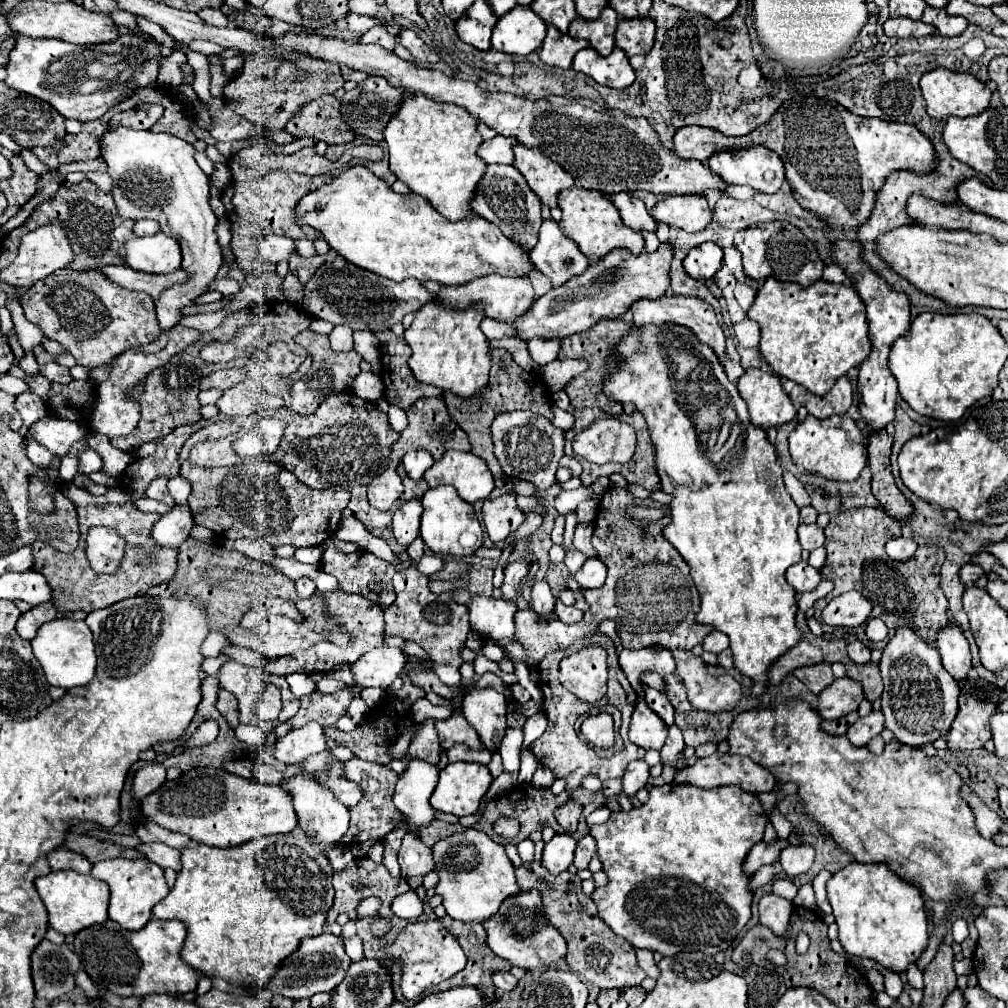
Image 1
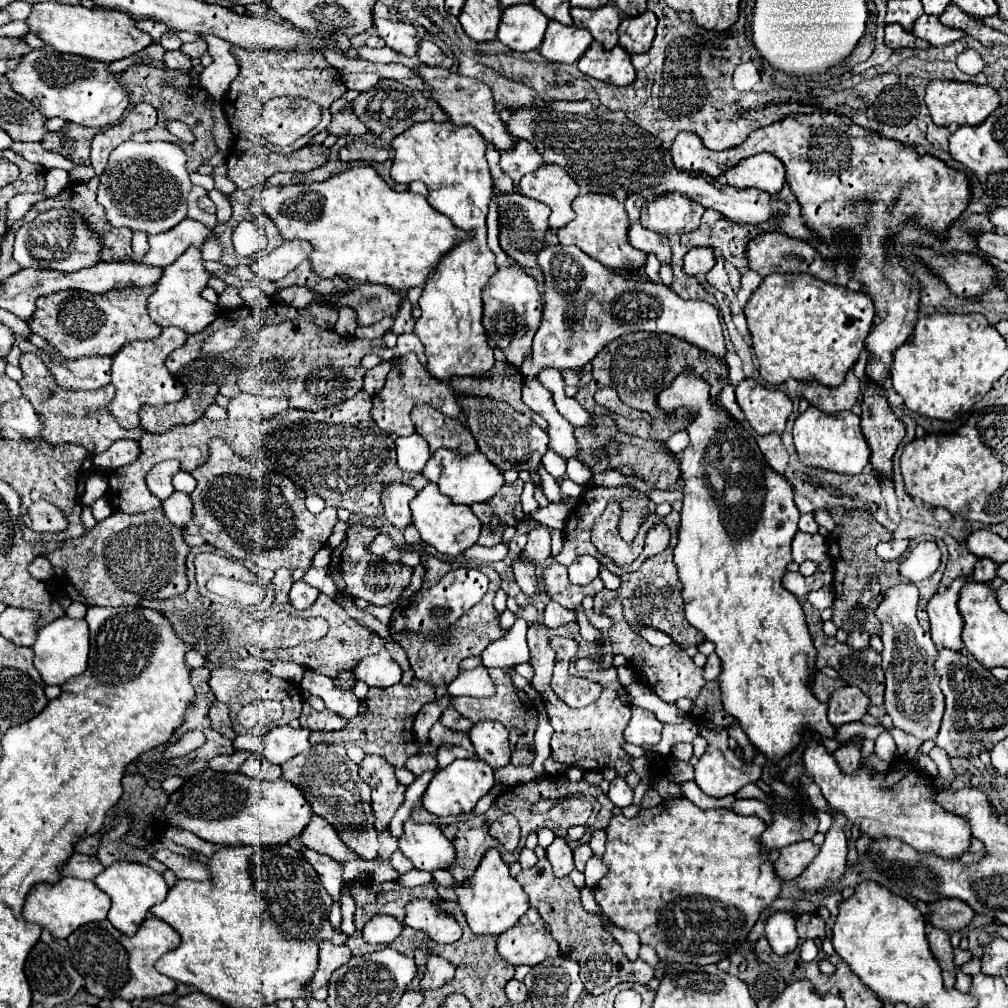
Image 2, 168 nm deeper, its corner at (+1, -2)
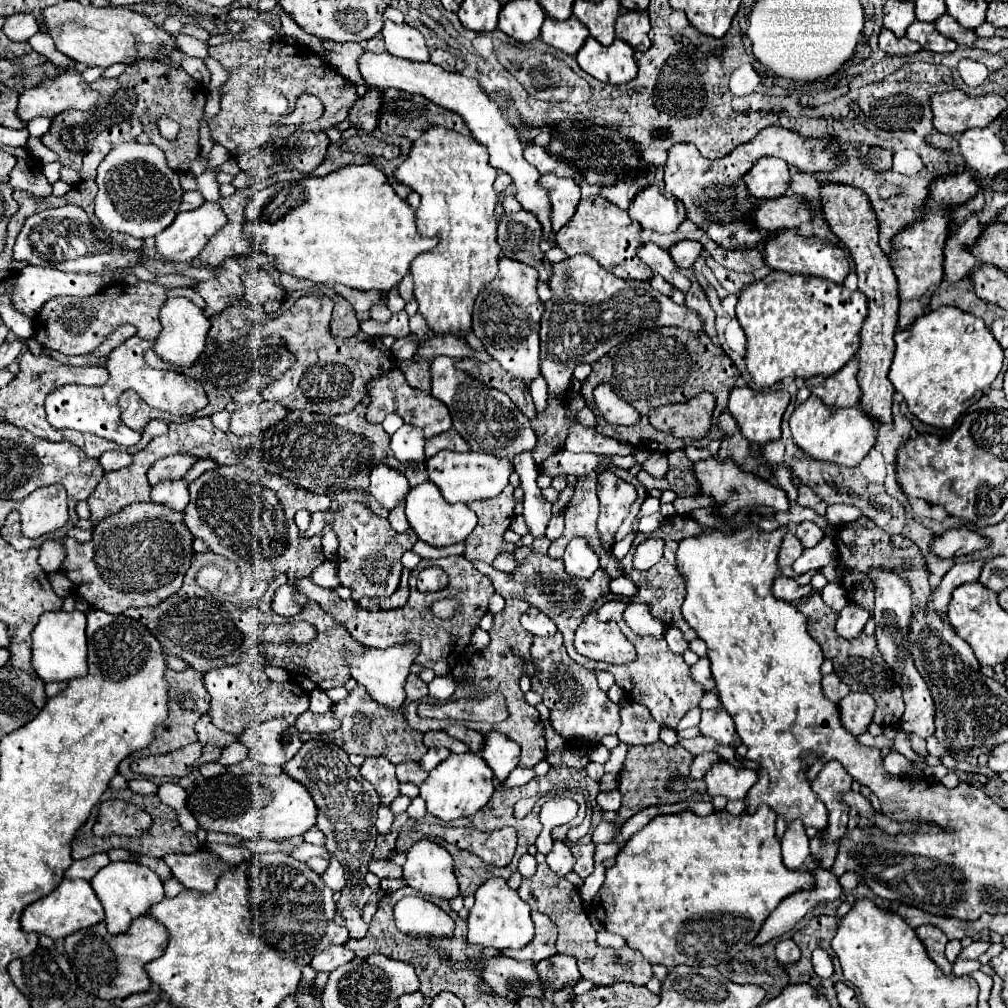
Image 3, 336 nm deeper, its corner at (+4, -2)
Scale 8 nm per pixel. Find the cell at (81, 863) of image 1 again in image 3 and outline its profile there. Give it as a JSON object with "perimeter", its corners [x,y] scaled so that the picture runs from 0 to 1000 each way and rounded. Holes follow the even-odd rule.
{"perimeter":[[[104,845],[86,849],[82,853],[74,853],[66,863],[64,863],[64,871],[82,871],[82,873],[90,873],[98,861],[108,857],[108,849]]]}

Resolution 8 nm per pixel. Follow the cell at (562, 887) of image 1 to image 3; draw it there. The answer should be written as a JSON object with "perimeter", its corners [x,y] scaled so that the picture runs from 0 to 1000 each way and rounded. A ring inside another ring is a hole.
{"perimeter":[[[535,857],[531,869],[521,871],[513,885],[515,885],[517,893],[521,893],[527,899],[527,903],[543,907],[549,913],[549,917],[555,923],[553,942],[557,946],[566,946],[572,952],[574,964],[580,972],[586,972],[592,978],[604,978],[610,974],[624,974],[624,976],[640,978],[648,970],[646,956],[636,948],[636,944],[626,942],[626,940],[614,940],[614,942],[598,940],[590,935],[592,927],[590,927],[586,913],[580,905],[574,883],[566,875],[563,875],[561,871],[549,867],[543,857]]]}

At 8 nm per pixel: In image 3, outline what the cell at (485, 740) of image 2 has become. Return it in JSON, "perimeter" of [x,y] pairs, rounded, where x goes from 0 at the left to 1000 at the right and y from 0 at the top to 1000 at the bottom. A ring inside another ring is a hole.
{"perimeter":[[[495,726],[485,728],[477,744],[477,750],[483,756],[483,760],[489,764],[493,776],[503,774],[505,766],[515,758],[515,748],[517,748],[517,742],[505,732],[497,730]]]}

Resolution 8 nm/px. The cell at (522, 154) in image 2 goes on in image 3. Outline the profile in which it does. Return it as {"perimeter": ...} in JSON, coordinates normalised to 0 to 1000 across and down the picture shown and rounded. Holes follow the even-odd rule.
{"perimeter":[[[525,143],[521,147],[521,159],[525,163],[529,163],[535,173],[553,173],[553,175],[561,175],[561,177],[568,177],[572,183],[576,181],[576,175],[572,173],[572,169],[568,167],[568,163],[561,163],[561,159],[553,159],[553,155],[545,153],[543,147],[539,145],[531,145],[531,143]],[[574,175],[574,177],[572,177]]]}

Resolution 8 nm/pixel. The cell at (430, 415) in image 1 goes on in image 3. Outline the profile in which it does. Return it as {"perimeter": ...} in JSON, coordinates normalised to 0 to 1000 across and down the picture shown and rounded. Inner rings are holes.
{"perimeter":[[[443,427],[438,433],[432,433],[428,437],[424,437],[422,440],[422,452],[428,454],[438,446],[451,446],[451,448],[465,448],[465,440],[453,431],[453,427]]]}

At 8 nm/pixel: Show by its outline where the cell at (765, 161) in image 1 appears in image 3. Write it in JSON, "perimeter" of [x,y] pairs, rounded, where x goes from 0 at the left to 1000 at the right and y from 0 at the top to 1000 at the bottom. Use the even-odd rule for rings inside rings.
{"perimeter":[[[773,157],[751,159],[747,167],[739,173],[739,183],[743,190],[753,198],[775,196],[785,183],[781,161]]]}

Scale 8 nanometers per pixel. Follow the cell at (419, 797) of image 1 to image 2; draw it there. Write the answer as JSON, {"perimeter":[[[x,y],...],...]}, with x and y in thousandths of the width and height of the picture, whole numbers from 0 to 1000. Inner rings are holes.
{"perimeter":[[[405,812],[397,829],[397,843],[415,863],[423,865],[442,861],[450,853],[450,839],[431,815],[413,817]]]}

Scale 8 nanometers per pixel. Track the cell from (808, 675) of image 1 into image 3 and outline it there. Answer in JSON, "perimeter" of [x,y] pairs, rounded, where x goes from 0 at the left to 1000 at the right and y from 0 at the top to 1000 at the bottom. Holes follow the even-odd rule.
{"perimeter":[[[824,667],[824,669],[816,671],[816,687],[824,696],[832,696],[834,692],[838,692],[842,688],[842,681],[836,679],[828,667]]]}

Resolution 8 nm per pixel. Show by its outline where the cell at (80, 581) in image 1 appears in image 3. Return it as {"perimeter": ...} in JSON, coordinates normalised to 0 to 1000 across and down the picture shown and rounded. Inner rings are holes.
{"perimeter":[[[134,498],[118,506],[116,510],[100,516],[92,526],[90,538],[76,538],[72,534],[64,534],[66,554],[63,558],[63,569],[72,577],[72,585],[80,589],[88,601],[104,605],[108,609],[120,609],[126,603],[142,603],[156,601],[170,589],[174,589],[184,573],[184,567],[191,556],[191,530],[182,518],[180,508],[172,508],[160,500],[152,498]]]}

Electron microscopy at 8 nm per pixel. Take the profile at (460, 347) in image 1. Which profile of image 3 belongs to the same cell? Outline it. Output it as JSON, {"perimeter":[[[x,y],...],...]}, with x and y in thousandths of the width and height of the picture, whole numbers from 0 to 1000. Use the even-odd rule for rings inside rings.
{"perimeter":[[[426,127],[416,139],[410,141],[406,157],[394,167],[392,175],[396,181],[408,185],[416,194],[418,202],[412,210],[414,228],[418,234],[436,236],[436,242],[428,250],[420,250],[408,262],[408,274],[412,280],[412,298],[416,300],[416,310],[424,317],[424,323],[432,331],[453,331],[457,327],[467,327],[467,310],[475,288],[493,274],[493,260],[497,254],[497,244],[493,242],[493,216],[491,200],[493,192],[489,188],[493,169],[485,163],[481,147],[455,131],[445,131],[443,127]]]}

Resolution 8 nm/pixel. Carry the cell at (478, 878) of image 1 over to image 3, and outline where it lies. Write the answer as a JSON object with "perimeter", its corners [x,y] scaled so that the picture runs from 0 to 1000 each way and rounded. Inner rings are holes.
{"perimeter":[[[487,871],[471,885],[471,899],[465,903],[463,917],[465,917],[463,933],[465,937],[473,938],[501,942],[519,940],[529,933],[529,913],[525,907],[525,897],[519,895],[515,887],[507,883],[499,871]]]}

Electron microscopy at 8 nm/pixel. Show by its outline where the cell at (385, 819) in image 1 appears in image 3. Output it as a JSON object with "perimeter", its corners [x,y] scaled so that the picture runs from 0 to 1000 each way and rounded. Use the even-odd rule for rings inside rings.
{"perimeter":[[[362,752],[362,758],[356,762],[358,770],[370,778],[378,798],[386,800],[392,790],[396,790],[396,776],[392,772],[392,760],[382,752]]]}

